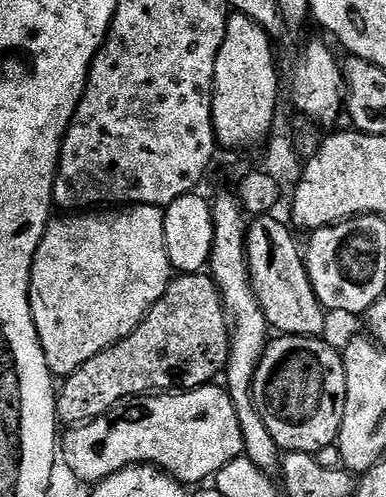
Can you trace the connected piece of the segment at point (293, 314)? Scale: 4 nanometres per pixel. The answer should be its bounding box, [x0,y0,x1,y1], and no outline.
[246,216,327,338]

